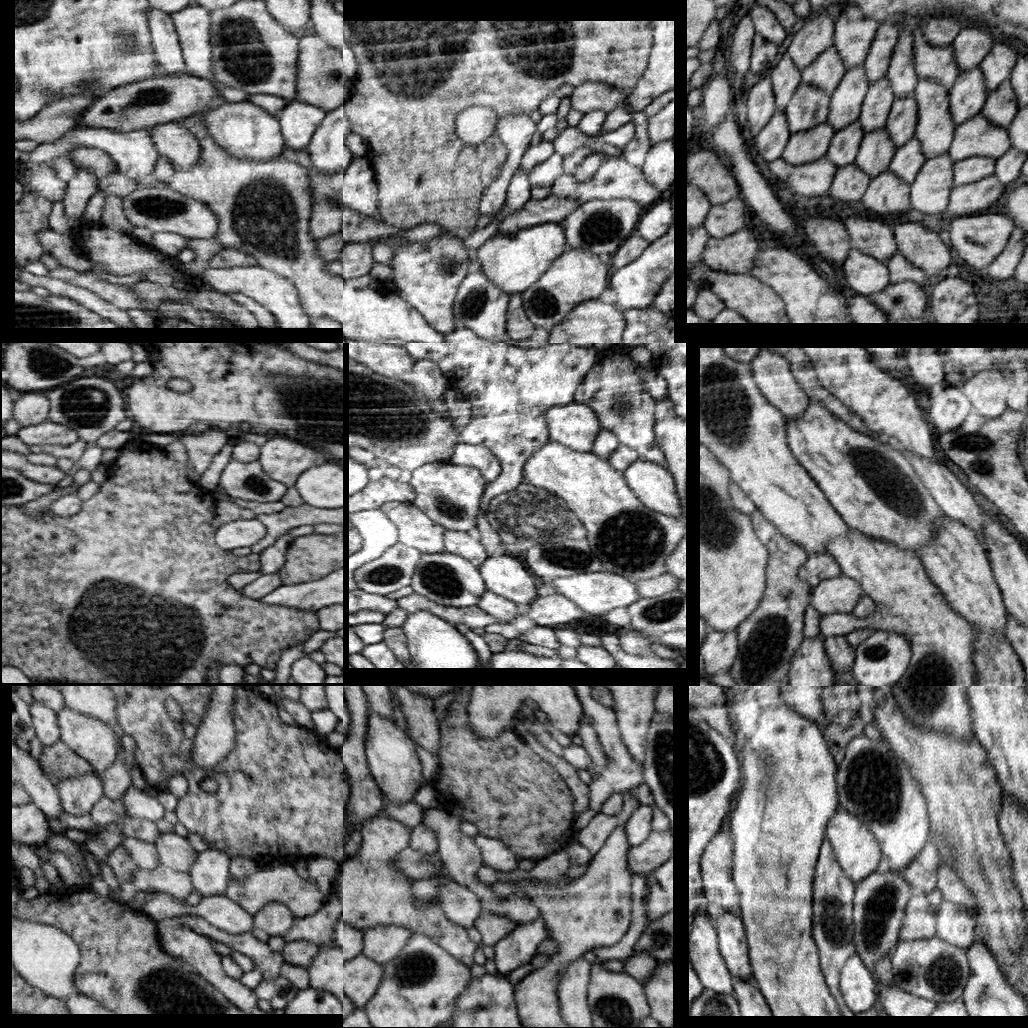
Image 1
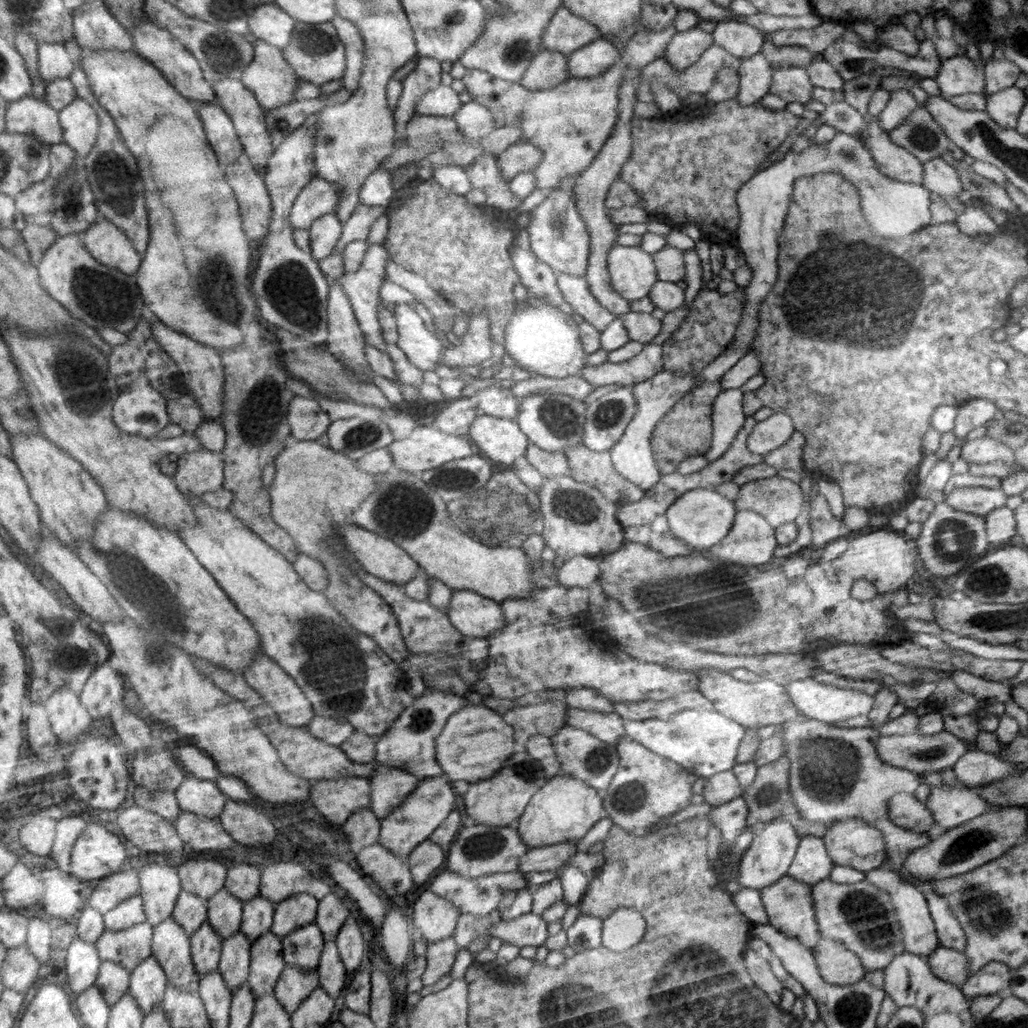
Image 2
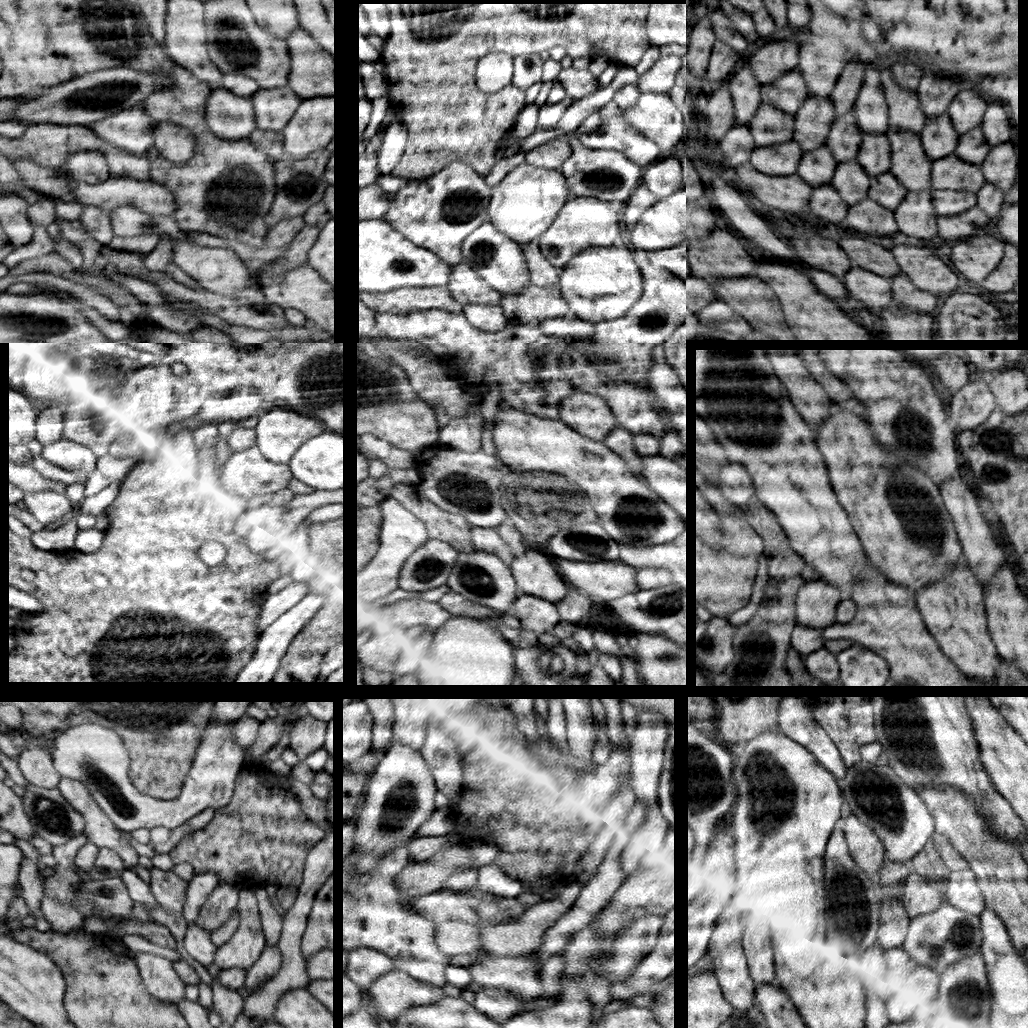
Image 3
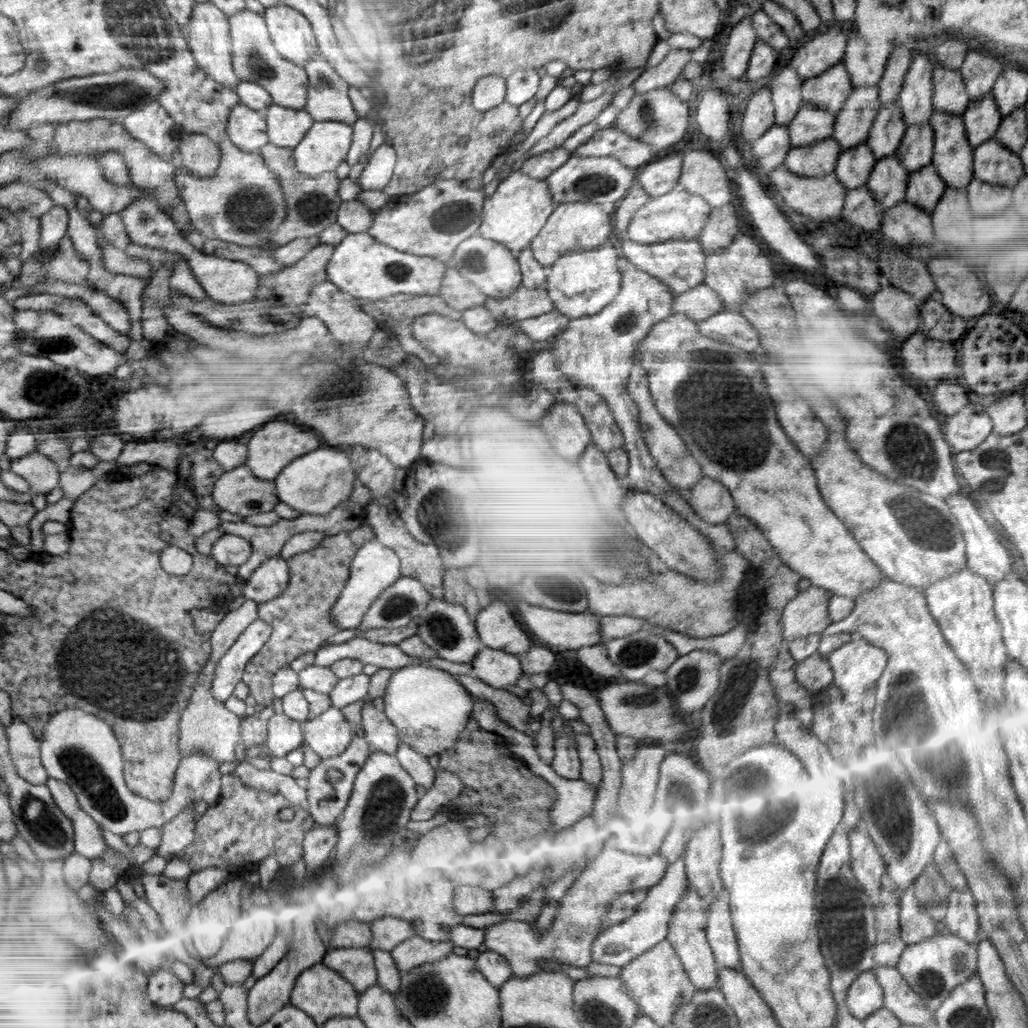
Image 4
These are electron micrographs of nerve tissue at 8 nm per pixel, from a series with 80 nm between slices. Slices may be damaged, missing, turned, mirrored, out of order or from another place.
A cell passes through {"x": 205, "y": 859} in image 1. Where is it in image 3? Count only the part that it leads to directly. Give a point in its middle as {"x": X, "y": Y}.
{"x": 201, "y": 887}

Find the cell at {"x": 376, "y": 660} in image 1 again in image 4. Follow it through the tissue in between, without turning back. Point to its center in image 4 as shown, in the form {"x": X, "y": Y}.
{"x": 381, "y": 733}

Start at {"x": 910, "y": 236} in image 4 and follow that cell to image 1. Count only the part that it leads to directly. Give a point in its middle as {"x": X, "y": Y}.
{"x": 885, "y": 195}

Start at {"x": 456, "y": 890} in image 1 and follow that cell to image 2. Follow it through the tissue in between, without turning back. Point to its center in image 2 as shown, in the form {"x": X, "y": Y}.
{"x": 474, "y": 122}

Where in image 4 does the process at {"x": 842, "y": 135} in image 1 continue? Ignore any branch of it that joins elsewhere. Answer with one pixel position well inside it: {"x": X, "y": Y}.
{"x": 855, "y": 168}

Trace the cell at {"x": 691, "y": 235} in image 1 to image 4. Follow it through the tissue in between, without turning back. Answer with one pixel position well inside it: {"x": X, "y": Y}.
{"x": 680, "y": 264}

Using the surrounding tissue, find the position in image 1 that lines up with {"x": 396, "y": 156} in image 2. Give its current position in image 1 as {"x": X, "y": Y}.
{"x": 554, "y": 885}

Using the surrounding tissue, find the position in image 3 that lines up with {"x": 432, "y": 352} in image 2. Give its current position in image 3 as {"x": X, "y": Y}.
{"x": 586, "y": 675}

